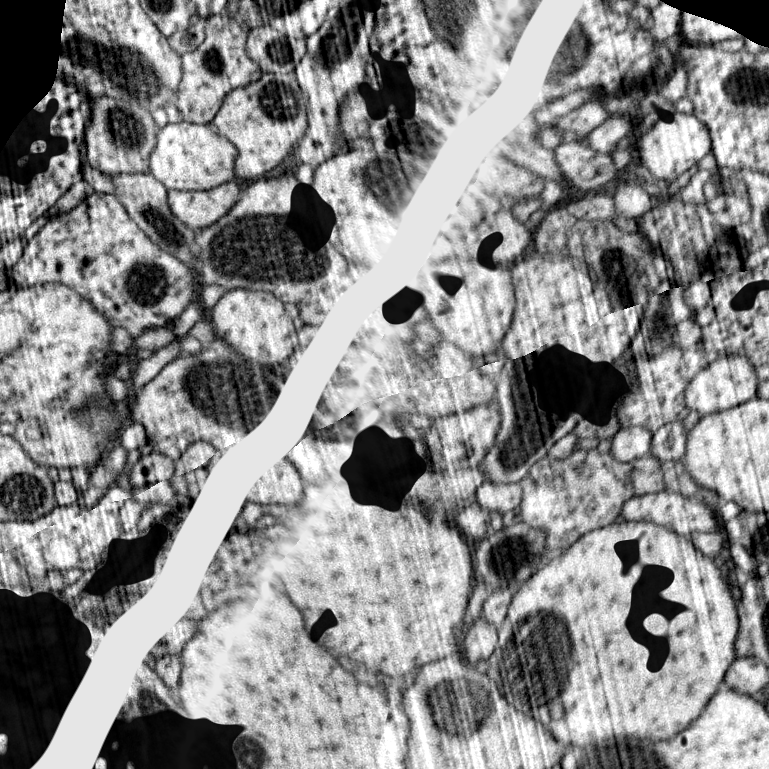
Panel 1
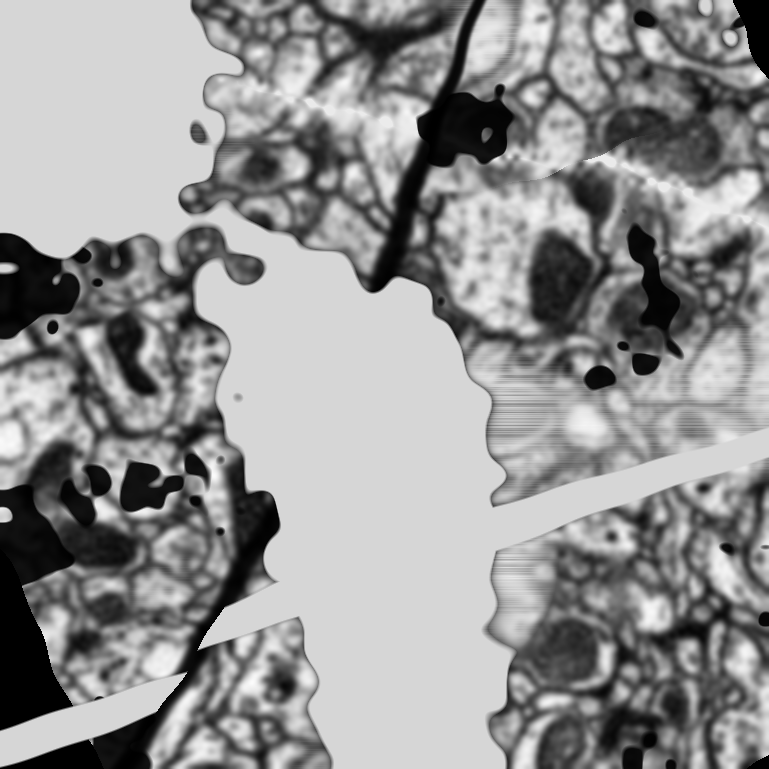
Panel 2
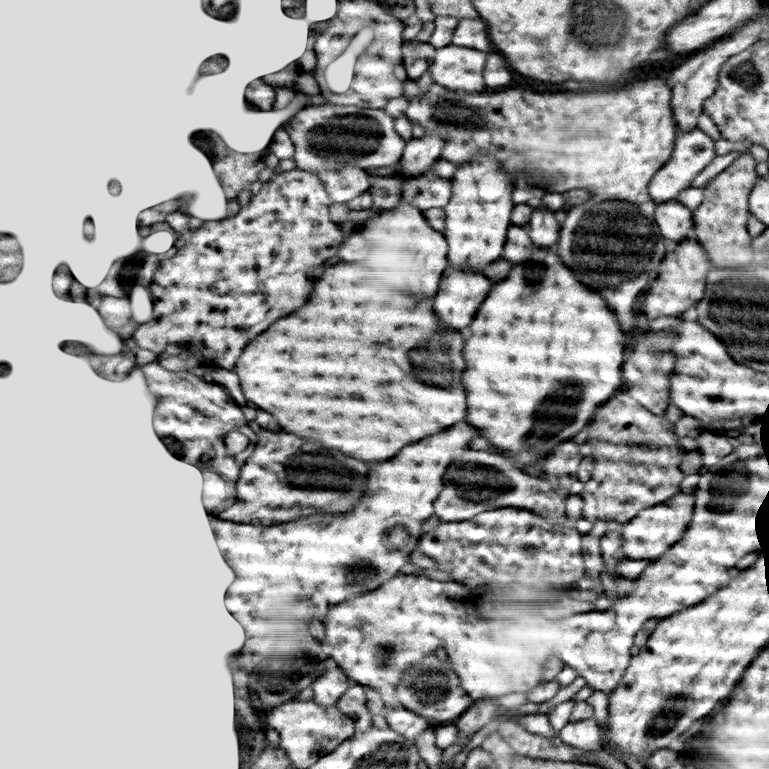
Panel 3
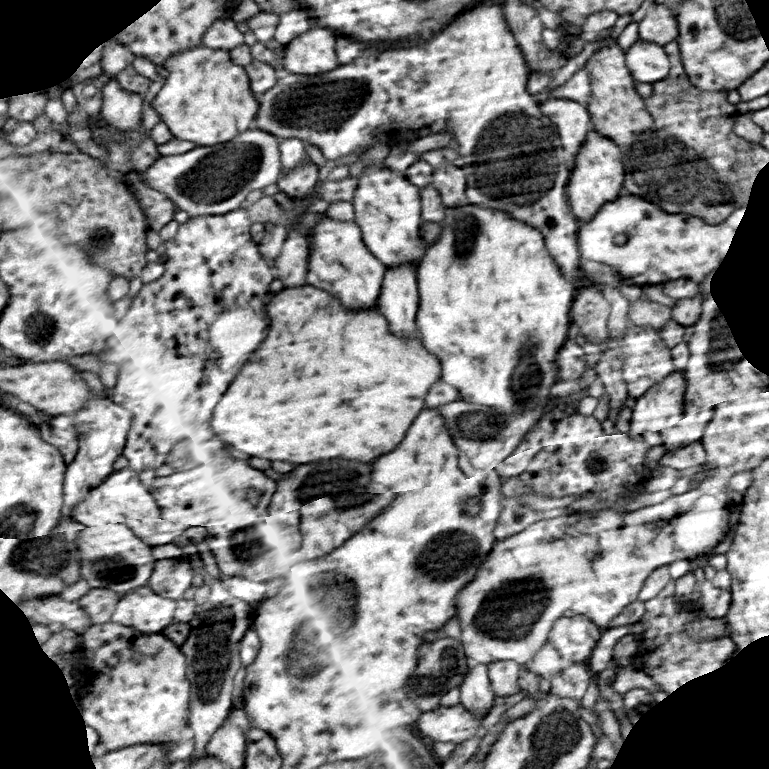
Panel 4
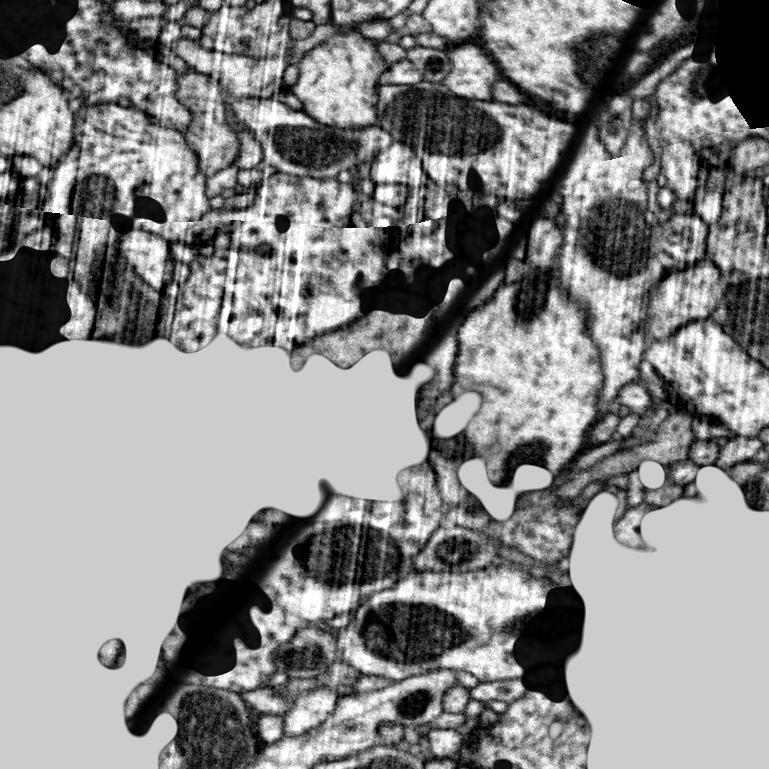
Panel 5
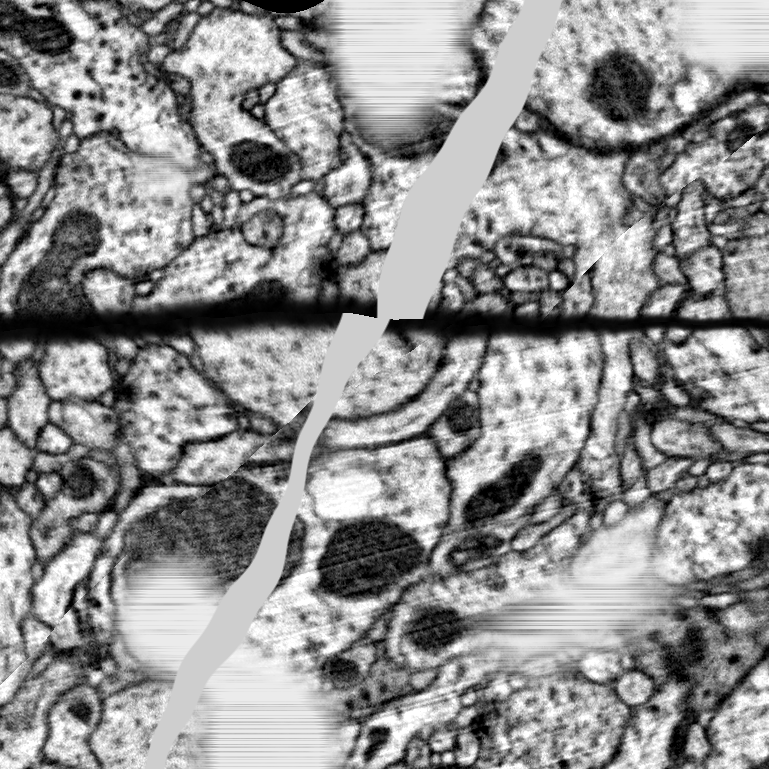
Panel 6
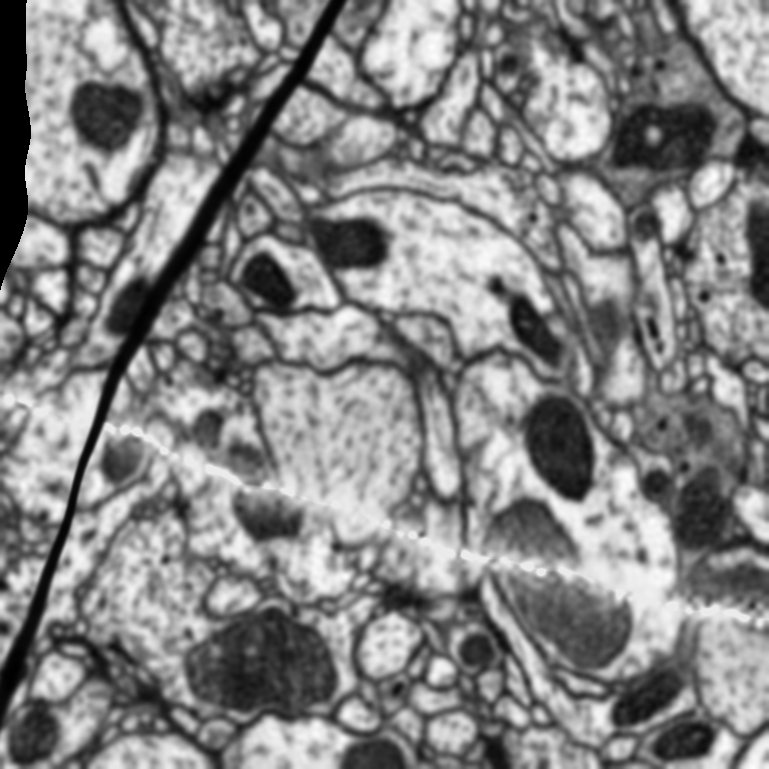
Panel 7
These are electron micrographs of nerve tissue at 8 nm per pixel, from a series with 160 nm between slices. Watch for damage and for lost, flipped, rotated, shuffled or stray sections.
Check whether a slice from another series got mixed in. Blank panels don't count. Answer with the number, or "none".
1

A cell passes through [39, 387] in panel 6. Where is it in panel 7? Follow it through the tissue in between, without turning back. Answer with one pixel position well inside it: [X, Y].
[427, 699]

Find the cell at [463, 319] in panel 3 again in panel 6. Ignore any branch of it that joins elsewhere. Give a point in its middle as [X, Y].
[468, 351]

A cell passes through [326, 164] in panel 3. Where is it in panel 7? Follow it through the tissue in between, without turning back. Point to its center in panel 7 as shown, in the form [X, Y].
[54, 471]

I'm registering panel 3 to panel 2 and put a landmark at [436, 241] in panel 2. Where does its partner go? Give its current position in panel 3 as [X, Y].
[487, 304]

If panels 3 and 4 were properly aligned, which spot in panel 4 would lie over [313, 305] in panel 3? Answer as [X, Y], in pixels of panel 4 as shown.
[266, 336]

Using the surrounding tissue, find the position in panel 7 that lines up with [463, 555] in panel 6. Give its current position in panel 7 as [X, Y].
[562, 341]

